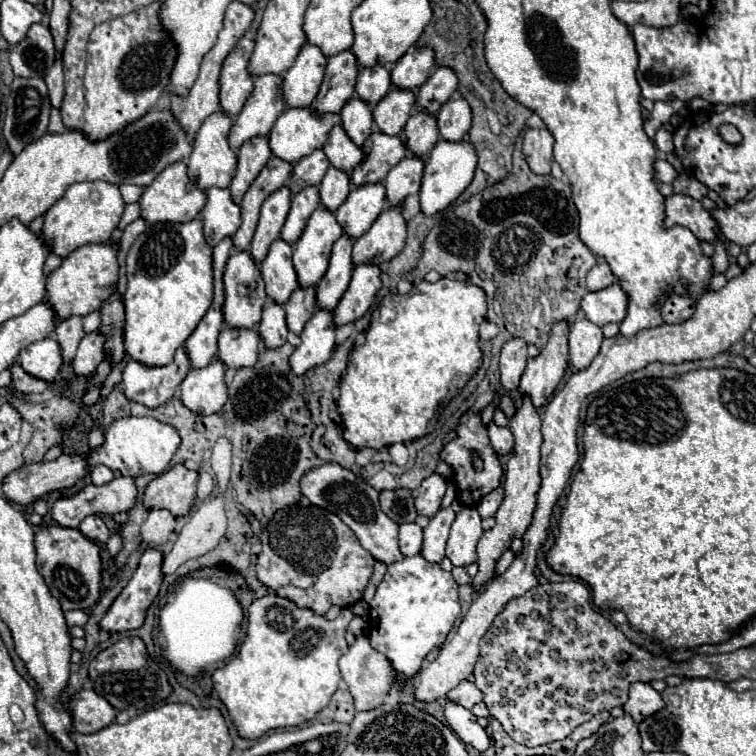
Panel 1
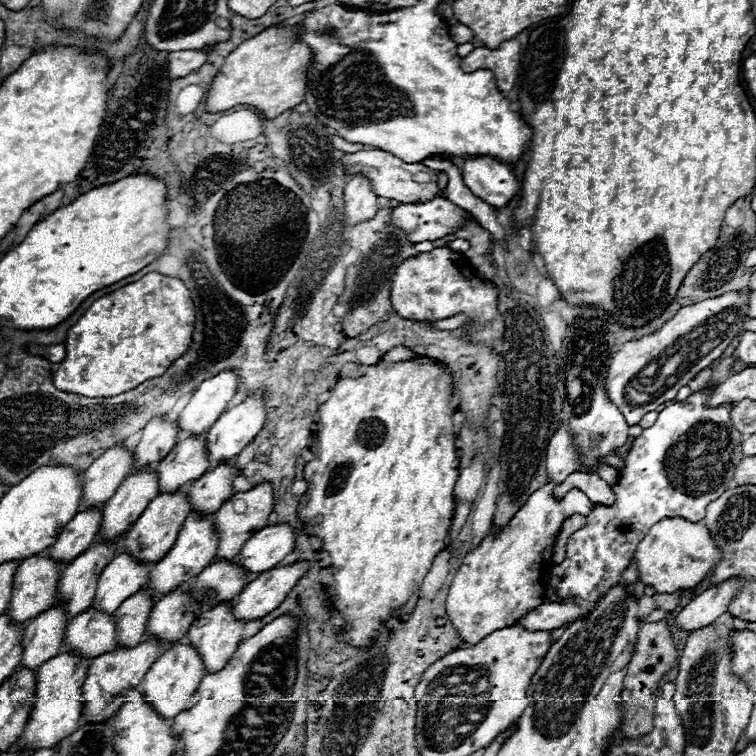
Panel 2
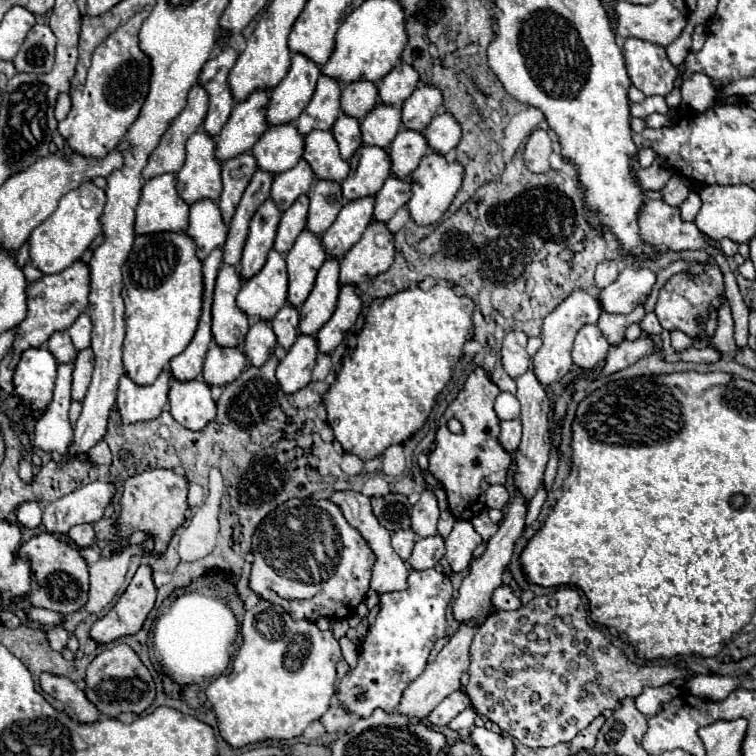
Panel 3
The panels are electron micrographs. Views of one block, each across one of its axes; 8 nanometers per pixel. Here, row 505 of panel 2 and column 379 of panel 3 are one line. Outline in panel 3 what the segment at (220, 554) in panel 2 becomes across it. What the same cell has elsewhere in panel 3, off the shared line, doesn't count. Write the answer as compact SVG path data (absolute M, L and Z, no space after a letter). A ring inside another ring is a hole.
M372 222L366 232L362 234L360 242L354 244L340 260L340 286L360 286L362 282L386 272L394 260L394 240L392 234L388 232L386 224L382 222Z

